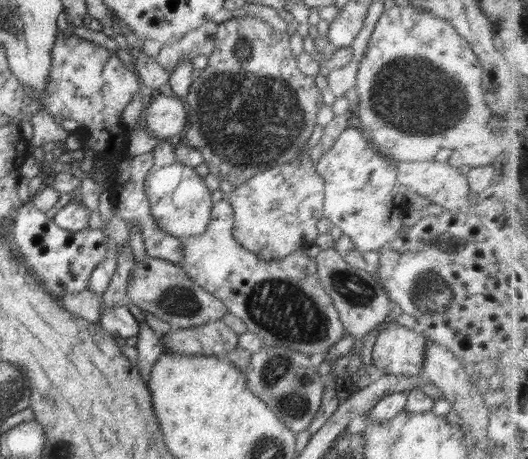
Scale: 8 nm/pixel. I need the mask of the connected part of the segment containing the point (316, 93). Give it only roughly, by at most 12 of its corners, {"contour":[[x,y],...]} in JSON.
{"contour":[[217,24],[184,142],[239,186],[324,107],[290,31]]}

